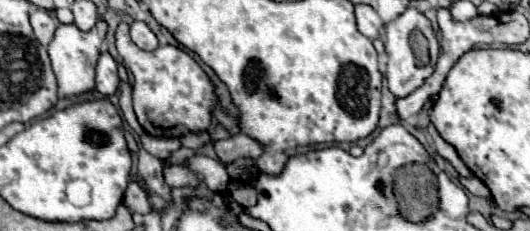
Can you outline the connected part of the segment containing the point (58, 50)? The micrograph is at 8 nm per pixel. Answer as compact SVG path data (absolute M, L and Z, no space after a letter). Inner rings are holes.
M98 22L90 32L78 30L74 24L60 24L56 30L54 40L48 44L48 54L52 60L54 74L58 78L58 96L78 96L94 88L94 68L100 56L100 42L106 38L106 22Z

